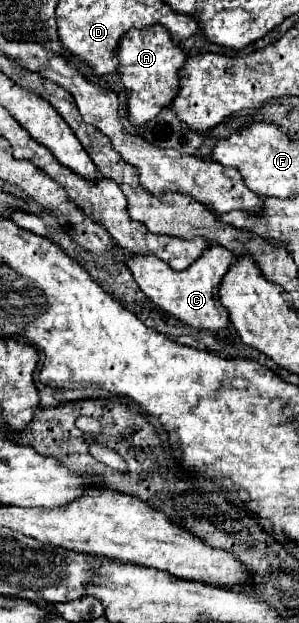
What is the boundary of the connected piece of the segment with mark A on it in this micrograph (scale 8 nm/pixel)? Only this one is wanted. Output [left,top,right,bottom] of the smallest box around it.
[119,25,185,125]

